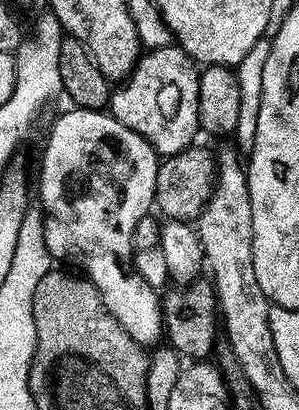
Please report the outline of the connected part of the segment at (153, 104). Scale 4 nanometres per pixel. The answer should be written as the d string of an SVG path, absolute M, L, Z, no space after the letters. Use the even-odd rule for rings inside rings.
M173 43L156 49L156 61L141 59L144 65L152 65L156 69L156 101L144 101L144 113L152 117L156 113L156 121L148 121L144 125L144 137L156 148L161 158L173 156L187 149L201 132L199 119L199 85L200 76L197 62L193 61L179 45Z

